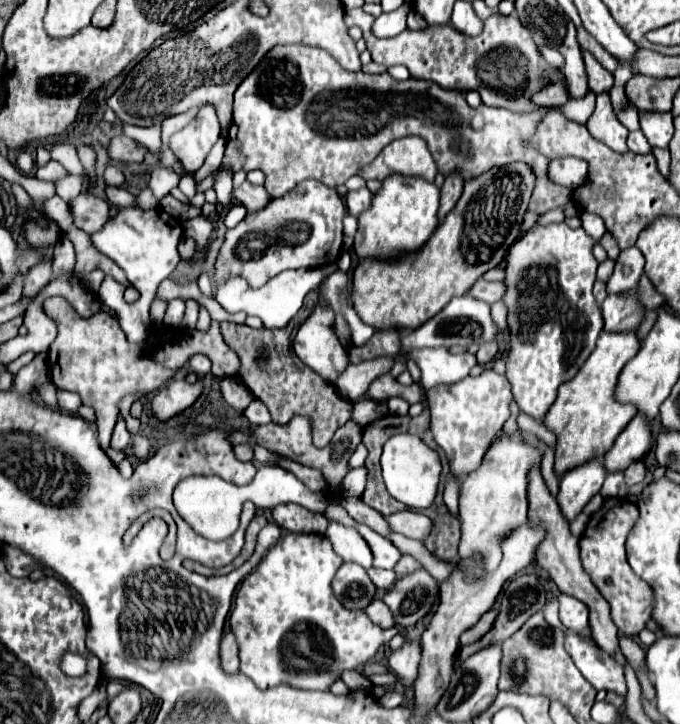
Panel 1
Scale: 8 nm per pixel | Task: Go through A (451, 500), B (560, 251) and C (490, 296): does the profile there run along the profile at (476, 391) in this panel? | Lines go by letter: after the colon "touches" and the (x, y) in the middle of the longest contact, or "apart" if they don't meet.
A: touches (454, 478)
B: touches (510, 386)
C: apart

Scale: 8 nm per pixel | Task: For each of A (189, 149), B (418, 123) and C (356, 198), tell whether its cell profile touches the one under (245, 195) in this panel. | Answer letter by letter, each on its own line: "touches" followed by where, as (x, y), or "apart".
A: apart
B: touches (267, 191)
C: apart

